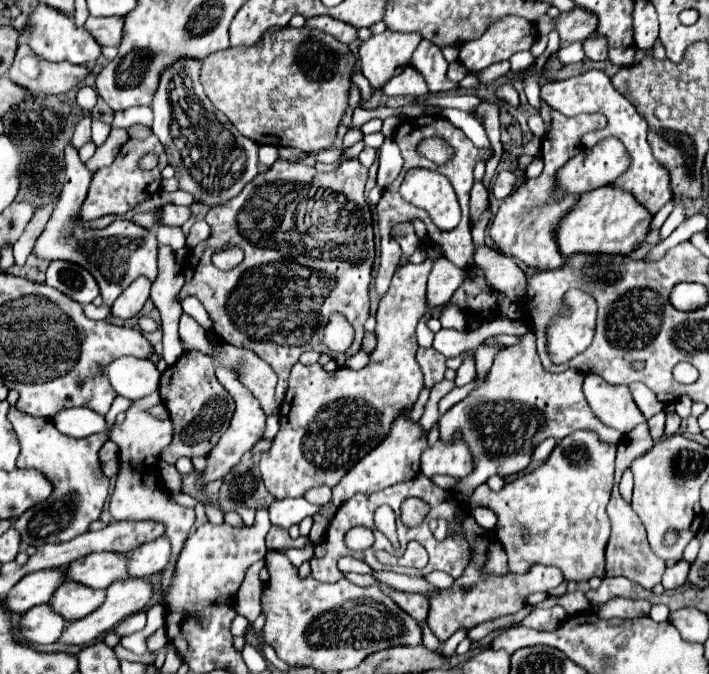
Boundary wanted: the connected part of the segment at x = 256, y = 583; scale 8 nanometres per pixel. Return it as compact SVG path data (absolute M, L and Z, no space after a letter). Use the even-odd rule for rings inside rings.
M264 561L254 563L246 573L246 579L244 579L240 591L236 593L236 613L246 617L250 623L254 623L256 617L260 615L260 593L262 593L264 585L262 585L258 573L262 567L264 567Z

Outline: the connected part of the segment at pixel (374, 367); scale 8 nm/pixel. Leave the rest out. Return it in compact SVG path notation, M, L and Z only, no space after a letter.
M436 245L428 247L428 259L420 265L404 265L398 269L392 277L390 289L380 301L378 313L376 313L376 337L378 345L374 353L370 355L370 361L364 369L336 369L332 373L324 371L318 363L316 365L302 365L296 363L290 373L290 387L286 393L286 399L280 407L280 431L272 441L272 447L262 453L260 457L260 475L266 485L266 489L276 499L286 497L304 497L304 493L312 487L328 485L334 487L348 469L360 461L370 449L374 449L390 431L392 421L406 409L412 407L418 399L420 389L424 387L422 371L416 361L418 341L416 341L416 325L420 317L426 313L426 279L432 269L434 259L442 255Z

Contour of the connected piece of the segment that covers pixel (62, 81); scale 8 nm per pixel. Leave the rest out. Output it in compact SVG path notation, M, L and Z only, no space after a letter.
M22 43L16 51L14 63L8 71L8 77L28 87L34 95L60 95L68 93L76 85L80 85L88 75L86 65L72 63L50 63L34 55L28 43Z

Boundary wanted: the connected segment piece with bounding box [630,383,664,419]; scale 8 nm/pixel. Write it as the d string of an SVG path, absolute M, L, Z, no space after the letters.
M632 383L630 391L632 391L632 397L634 397L636 405L640 407L640 411L644 413L646 419L650 419L652 415L656 415L656 413L660 413L664 409L664 403L660 403L658 397L646 385Z

